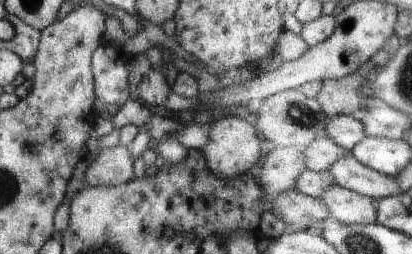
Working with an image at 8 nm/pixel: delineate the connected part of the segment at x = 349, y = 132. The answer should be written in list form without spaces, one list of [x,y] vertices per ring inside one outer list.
[[[358,115],[330,117],[325,135],[332,137],[340,146],[352,150],[367,137],[366,126]]]

